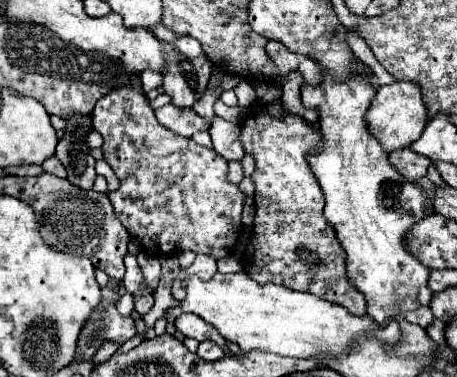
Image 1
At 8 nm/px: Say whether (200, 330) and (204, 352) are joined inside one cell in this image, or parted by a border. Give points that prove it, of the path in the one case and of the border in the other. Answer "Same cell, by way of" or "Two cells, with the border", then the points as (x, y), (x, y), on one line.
Two cells, with the border (200, 343), (210, 340), (215, 342), (215, 344), (218, 344), (221, 348), (227, 350)

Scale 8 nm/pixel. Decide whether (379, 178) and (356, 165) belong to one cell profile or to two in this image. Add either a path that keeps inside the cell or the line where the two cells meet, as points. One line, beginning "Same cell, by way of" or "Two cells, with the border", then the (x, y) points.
Same cell, by way of (366, 178)

